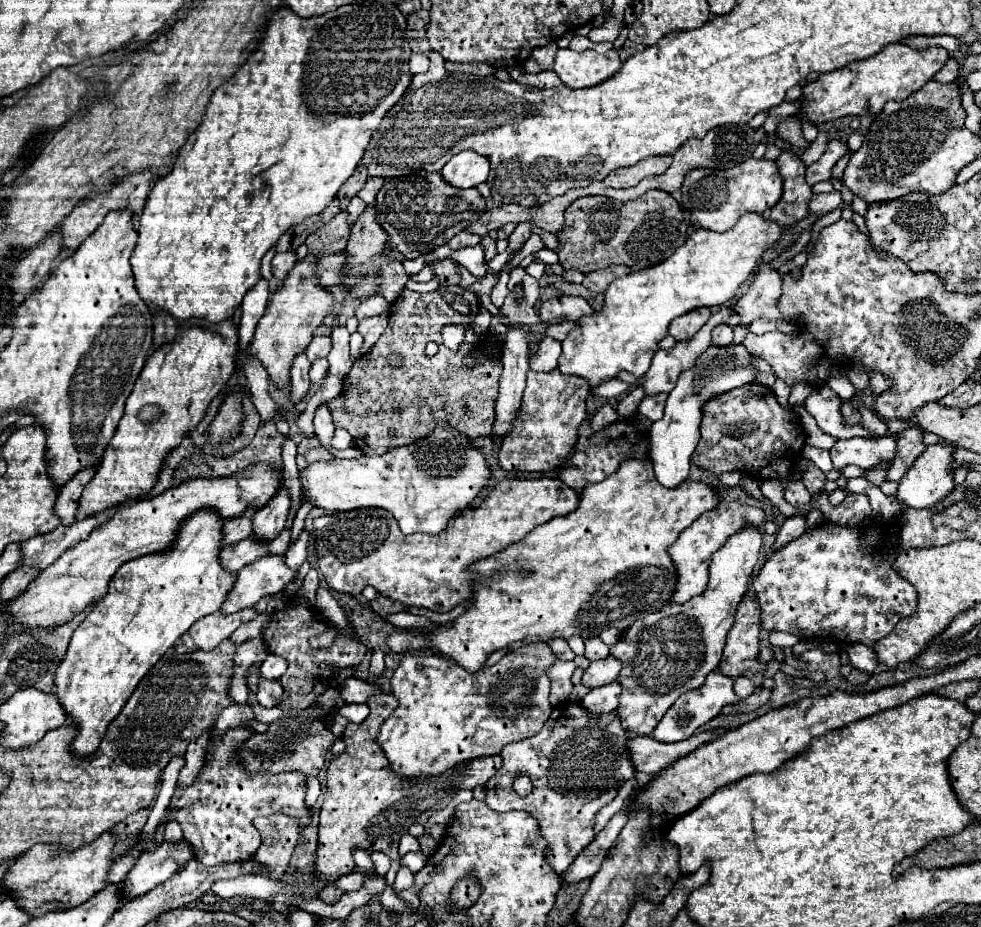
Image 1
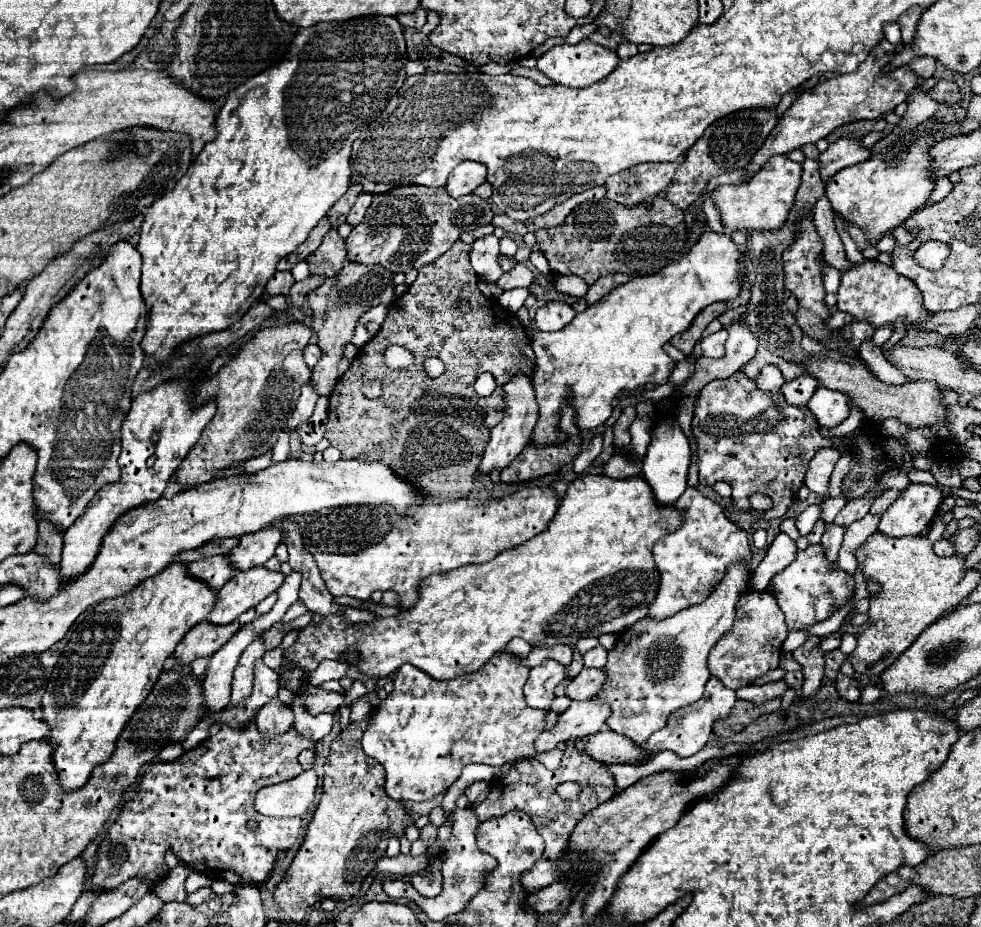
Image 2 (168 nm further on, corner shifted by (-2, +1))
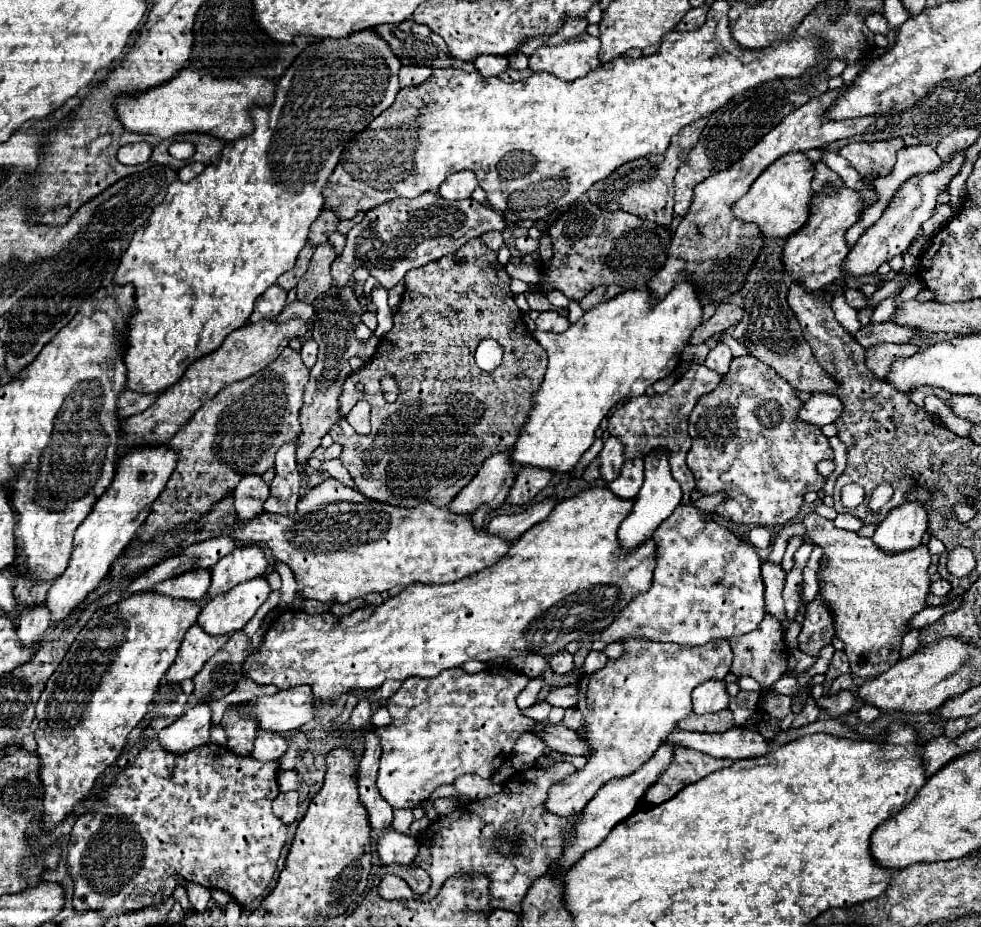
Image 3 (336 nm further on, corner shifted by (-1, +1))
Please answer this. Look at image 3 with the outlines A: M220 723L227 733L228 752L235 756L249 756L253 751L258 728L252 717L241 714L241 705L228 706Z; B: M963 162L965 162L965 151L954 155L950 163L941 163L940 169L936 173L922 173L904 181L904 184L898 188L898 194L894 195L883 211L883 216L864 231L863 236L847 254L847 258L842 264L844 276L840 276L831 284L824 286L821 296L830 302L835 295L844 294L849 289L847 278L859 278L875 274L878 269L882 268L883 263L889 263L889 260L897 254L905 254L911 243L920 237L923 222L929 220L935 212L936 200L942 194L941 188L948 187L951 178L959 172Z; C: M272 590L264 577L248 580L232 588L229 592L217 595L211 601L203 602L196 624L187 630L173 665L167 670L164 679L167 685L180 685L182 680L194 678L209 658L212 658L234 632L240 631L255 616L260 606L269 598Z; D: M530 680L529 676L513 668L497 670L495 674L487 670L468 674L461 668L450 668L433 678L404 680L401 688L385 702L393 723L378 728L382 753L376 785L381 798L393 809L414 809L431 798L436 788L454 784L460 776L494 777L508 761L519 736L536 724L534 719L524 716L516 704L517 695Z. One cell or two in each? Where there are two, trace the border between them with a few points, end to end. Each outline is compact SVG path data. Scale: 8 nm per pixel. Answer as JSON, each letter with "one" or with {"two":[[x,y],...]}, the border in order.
{"A":"one","B":"one","C":{"two":[[196,624],[212,635],[229,635]]},"D":"one"}

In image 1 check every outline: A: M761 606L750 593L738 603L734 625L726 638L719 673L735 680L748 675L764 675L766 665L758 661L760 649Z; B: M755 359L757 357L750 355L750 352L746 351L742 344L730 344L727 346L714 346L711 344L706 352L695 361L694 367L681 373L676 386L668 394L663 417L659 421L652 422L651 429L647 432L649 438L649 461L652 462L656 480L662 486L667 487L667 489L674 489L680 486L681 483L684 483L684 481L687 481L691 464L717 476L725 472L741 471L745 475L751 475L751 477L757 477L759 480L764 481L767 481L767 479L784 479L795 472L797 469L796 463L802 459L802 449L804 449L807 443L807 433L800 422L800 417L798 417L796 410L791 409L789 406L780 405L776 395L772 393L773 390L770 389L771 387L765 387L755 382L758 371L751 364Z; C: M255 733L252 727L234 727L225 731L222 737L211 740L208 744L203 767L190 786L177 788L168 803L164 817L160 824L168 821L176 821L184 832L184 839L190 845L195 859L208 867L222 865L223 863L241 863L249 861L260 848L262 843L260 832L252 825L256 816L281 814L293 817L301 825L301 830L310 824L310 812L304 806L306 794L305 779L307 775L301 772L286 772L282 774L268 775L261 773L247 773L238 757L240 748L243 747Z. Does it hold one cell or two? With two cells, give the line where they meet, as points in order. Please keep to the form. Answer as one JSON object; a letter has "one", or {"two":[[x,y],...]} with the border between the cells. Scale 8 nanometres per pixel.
{"A":"one","B":{"two":[[754,382],[720,392],[702,407],[699,440],[691,454],[691,463]]},"C":"one"}

